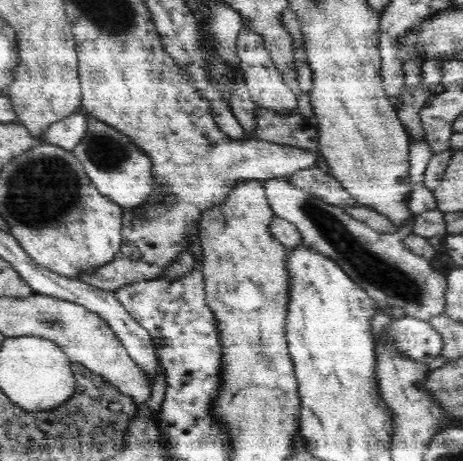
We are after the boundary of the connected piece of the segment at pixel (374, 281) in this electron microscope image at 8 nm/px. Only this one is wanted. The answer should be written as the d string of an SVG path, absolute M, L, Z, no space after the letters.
M284 177L269 178L263 183L269 206L276 217L293 223L308 249L335 261L378 305L399 307L407 316L421 321L429 321L444 313L447 275L433 269L431 261L406 249L403 242L405 237L413 234L414 220L404 224L397 233L380 233L349 216L344 208L311 196Z

